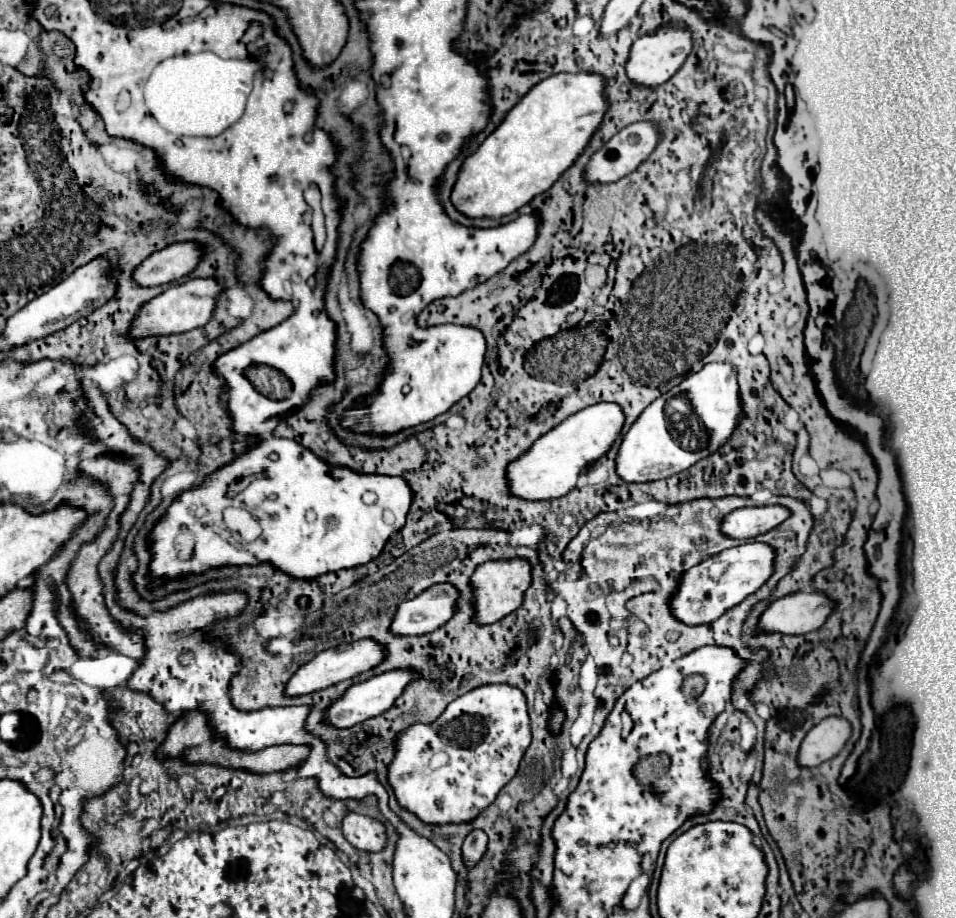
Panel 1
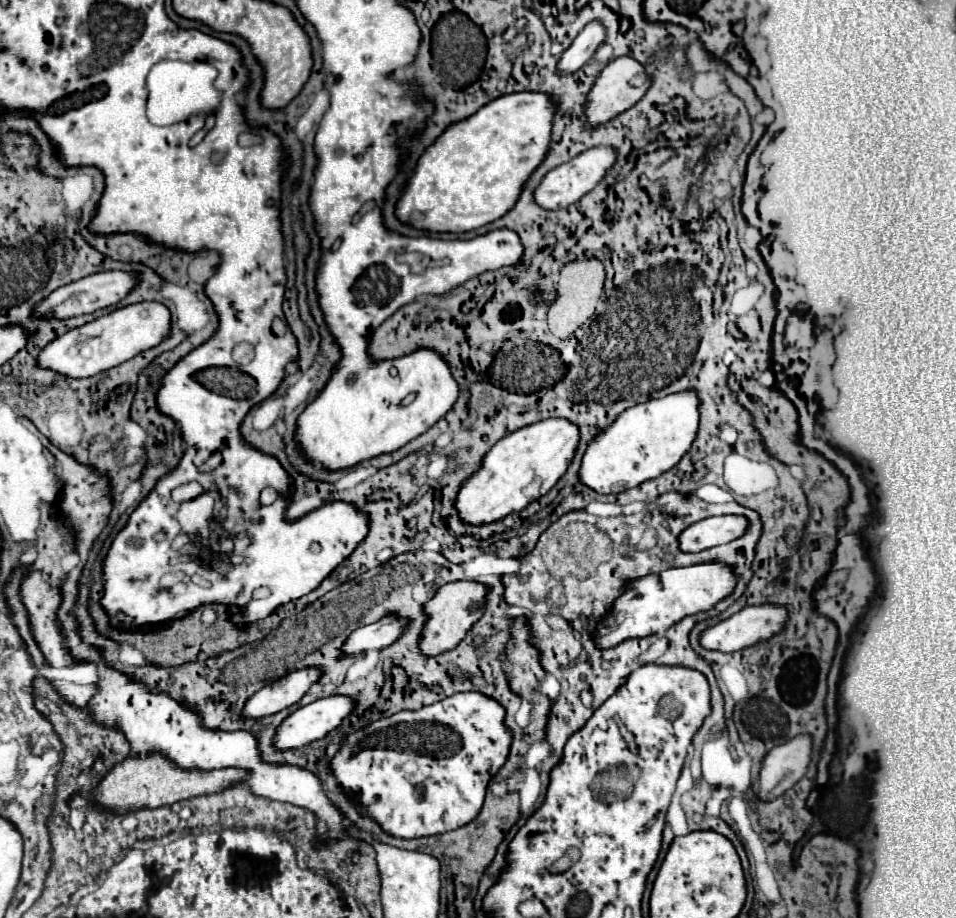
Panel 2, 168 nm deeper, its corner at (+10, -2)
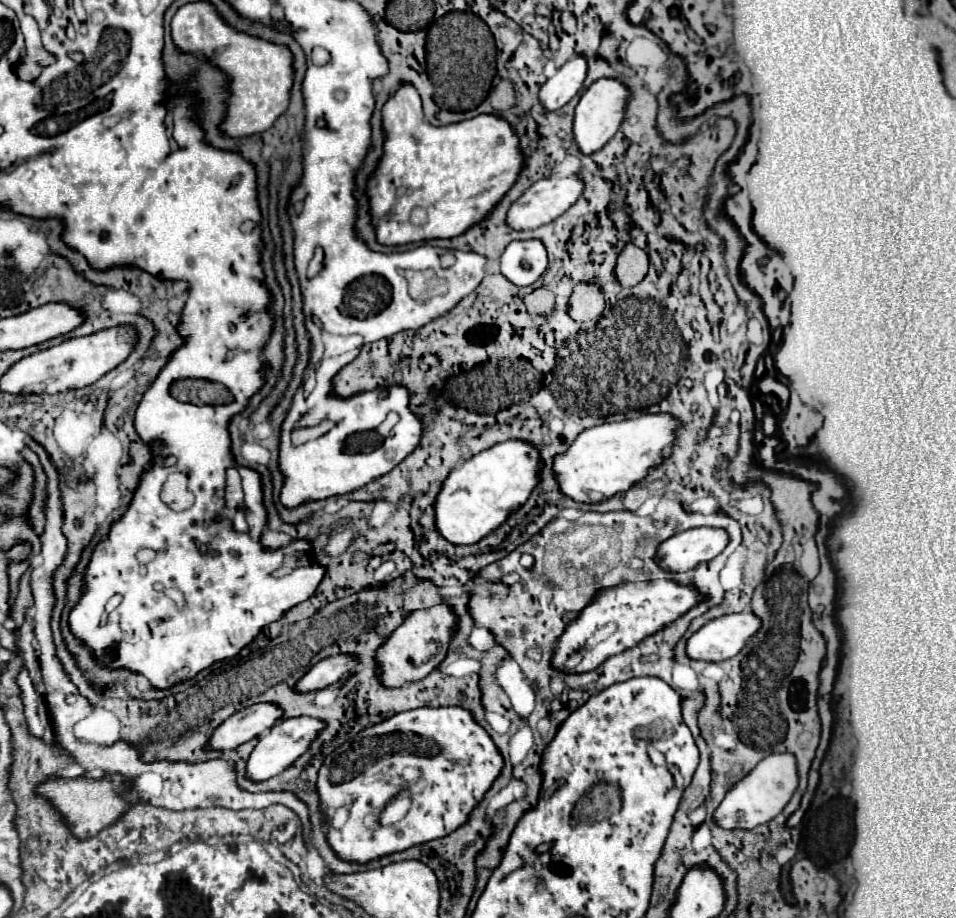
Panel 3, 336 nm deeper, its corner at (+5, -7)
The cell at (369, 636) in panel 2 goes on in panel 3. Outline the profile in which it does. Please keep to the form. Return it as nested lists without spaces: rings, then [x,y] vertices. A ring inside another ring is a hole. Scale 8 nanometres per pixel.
[[[334,655],[334,657],[322,659],[298,681],[298,685],[294,685],[294,689],[298,689],[298,693],[324,689],[336,683],[344,673],[352,671],[354,667],[356,667],[356,659],[352,655]]]

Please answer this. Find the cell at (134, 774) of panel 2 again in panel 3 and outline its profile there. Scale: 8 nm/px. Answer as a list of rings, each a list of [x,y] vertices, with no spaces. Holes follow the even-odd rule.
[[[84,775],[80,779],[44,779],[36,785],[36,795],[44,797],[62,817],[62,821],[70,827],[70,833],[78,839],[90,839],[104,827],[112,825],[126,809],[128,803],[124,799],[124,781],[118,775],[112,775],[112,779],[106,777],[90,777]]]

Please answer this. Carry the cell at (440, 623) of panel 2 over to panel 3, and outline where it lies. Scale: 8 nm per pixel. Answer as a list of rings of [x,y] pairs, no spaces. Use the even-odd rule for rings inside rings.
[[[444,603],[410,613],[406,621],[378,647],[376,653],[380,669],[378,681],[382,681],[382,685],[386,687],[400,687],[404,683],[418,681],[428,673],[432,673],[432,669],[438,667],[446,657],[446,649],[452,639],[454,627],[456,627],[456,615],[452,613],[452,607]]]

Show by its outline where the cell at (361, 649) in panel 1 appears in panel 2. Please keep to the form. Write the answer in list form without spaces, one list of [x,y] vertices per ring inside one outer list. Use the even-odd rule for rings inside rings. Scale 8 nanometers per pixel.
[[[301,668],[297,672],[291,672],[283,676],[281,680],[275,680],[267,686],[263,686],[257,694],[253,694],[245,704],[245,716],[247,718],[263,718],[271,716],[275,712],[281,712],[293,704],[297,704],[307,690],[317,684],[317,680],[323,676],[319,668]]]

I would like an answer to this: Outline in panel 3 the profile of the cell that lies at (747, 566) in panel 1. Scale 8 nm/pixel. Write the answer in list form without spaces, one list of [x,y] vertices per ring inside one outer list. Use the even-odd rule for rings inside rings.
[[[656,579],[656,581],[642,581],[642,583],[624,583],[608,589],[600,589],[590,605],[582,609],[582,613],[566,625],[562,637],[558,637],[554,645],[554,657],[550,659],[550,665],[562,673],[586,673],[594,671],[600,663],[604,663],[608,657],[622,653],[626,649],[632,649],[648,635],[660,631],[680,615],[684,615],[690,607],[694,607],[698,601],[702,601],[702,595],[694,587],[678,585],[670,579]],[[606,625],[616,625],[614,633],[608,635],[608,639],[600,641],[596,647],[588,649],[588,639],[594,635],[596,629],[602,629]],[[580,653],[582,657],[576,661],[576,665],[568,665],[570,657]]]

